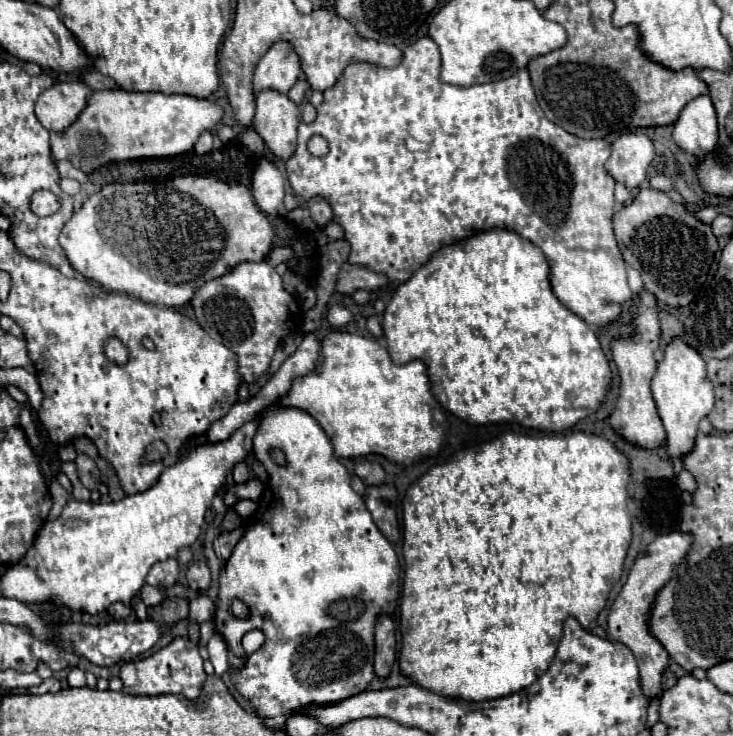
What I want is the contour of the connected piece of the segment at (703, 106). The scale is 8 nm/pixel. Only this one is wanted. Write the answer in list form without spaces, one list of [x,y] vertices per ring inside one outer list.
[[[709,96],[693,98],[675,122],[673,138],[685,152],[703,158],[717,146],[717,114]]]

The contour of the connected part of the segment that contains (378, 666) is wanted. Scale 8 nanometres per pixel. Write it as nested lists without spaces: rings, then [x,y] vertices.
[[[381,614],[375,626],[375,674],[389,676],[395,662],[395,622],[391,616]]]

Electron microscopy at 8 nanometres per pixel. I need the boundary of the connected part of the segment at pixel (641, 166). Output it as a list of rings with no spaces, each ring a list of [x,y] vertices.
[[[621,134],[613,142],[613,152],[605,162],[605,172],[619,184],[627,188],[637,188],[645,176],[647,168],[655,158],[653,144],[643,134]]]

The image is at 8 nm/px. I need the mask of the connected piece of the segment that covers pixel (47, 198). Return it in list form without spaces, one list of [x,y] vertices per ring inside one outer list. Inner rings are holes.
[[[43,190],[43,192],[37,192],[33,194],[31,198],[31,210],[37,214],[37,216],[49,216],[51,214],[51,208],[57,210],[59,206],[59,198],[53,196],[51,192]]]

